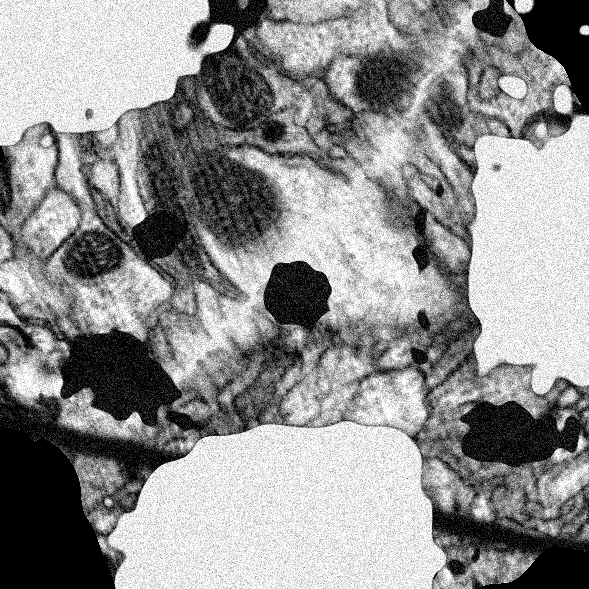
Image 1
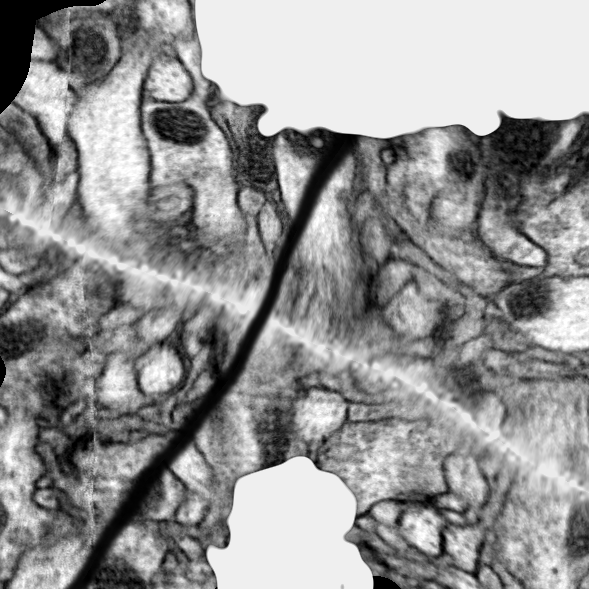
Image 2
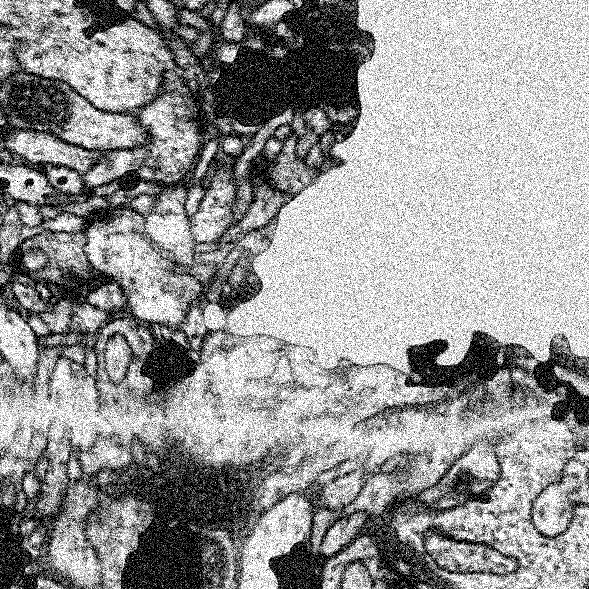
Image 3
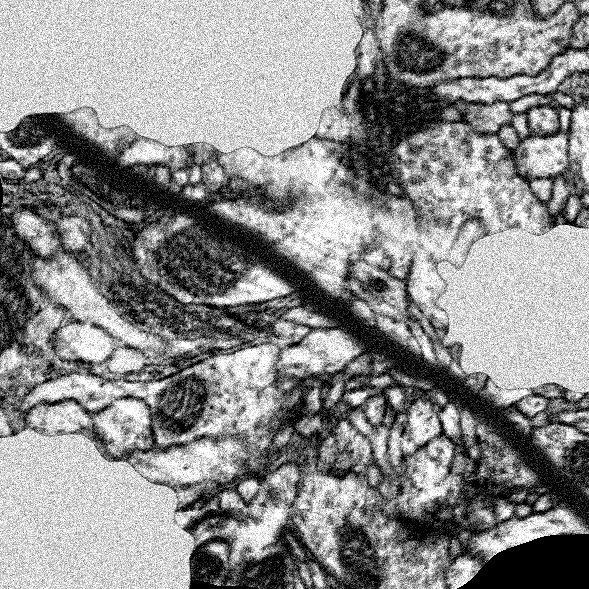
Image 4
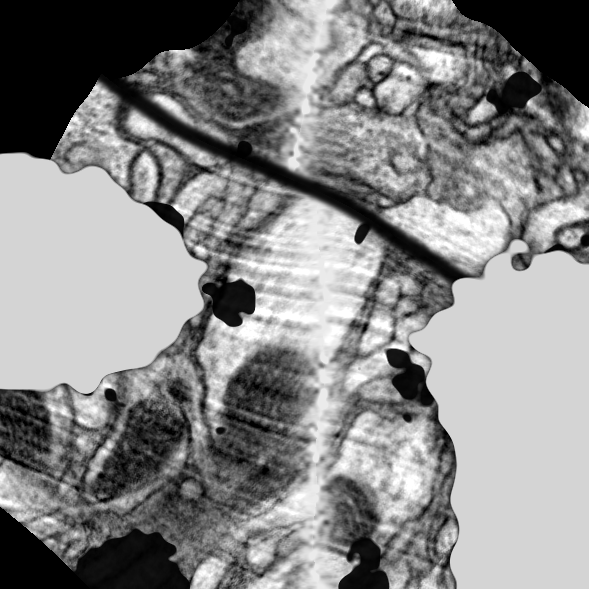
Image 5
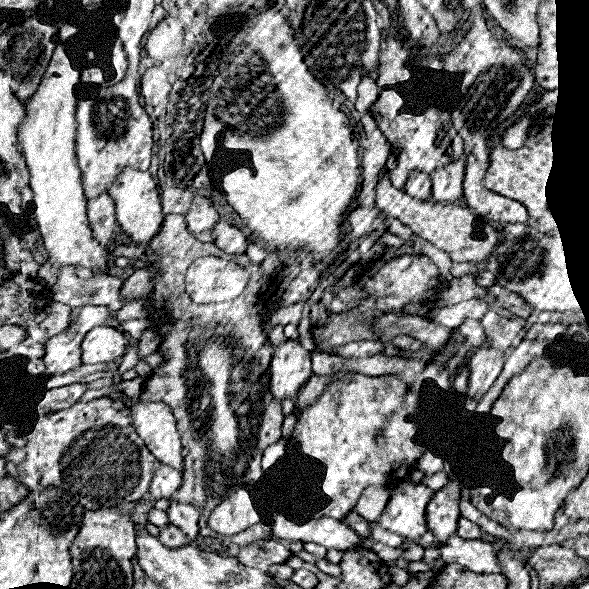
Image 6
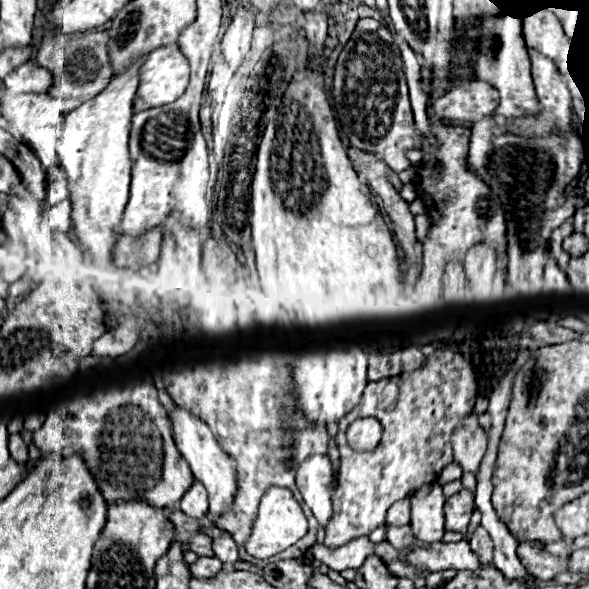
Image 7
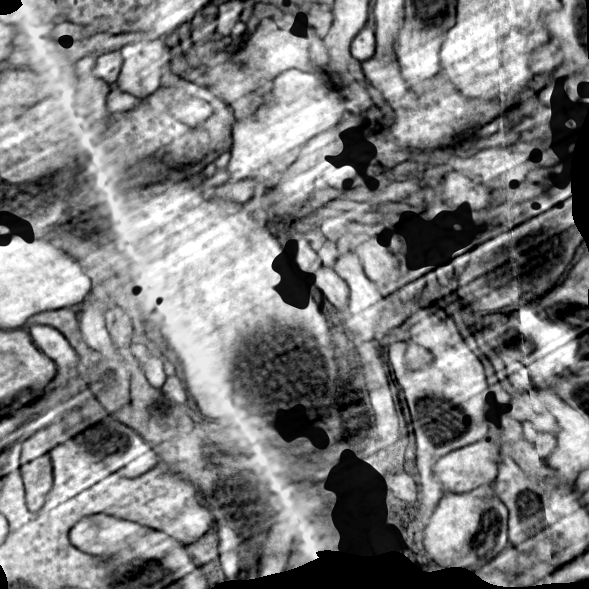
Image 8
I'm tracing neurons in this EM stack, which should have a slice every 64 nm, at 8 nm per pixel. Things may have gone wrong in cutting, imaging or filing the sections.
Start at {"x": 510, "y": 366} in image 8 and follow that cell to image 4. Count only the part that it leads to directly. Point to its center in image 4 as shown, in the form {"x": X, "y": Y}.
{"x": 229, "y": 501}

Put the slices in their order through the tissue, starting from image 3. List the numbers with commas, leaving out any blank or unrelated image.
3, 8, 5, 1, 4, 7, 2, 6

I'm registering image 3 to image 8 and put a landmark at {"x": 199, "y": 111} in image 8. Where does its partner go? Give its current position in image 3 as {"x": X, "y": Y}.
{"x": 121, "y": 346}

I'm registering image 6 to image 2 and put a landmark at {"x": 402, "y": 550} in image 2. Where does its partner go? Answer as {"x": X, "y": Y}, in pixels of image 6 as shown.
{"x": 392, "y": 543}

